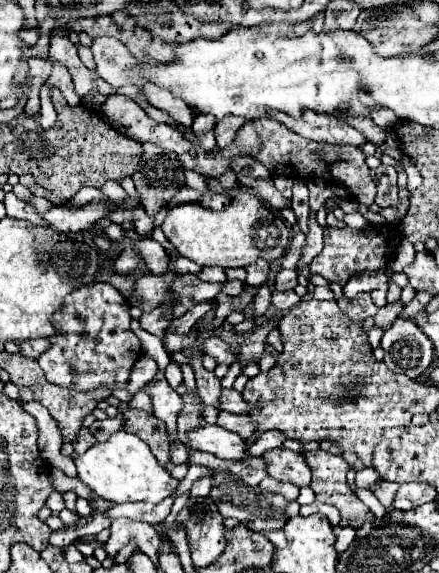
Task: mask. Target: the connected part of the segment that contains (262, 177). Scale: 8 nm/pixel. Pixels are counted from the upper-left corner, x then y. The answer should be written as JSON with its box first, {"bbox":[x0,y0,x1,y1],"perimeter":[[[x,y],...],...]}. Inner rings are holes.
{"bbox":[232,157,290,211],"perimeter":[[[238,157],[232,163],[232,171],[236,173],[236,177],[238,177],[238,181],[242,185],[252,187],[276,211],[282,211],[282,209],[290,207],[290,199],[280,195],[280,191],[272,183],[272,175],[268,173],[268,169],[264,165],[256,163],[256,159],[252,159],[252,157]]]}

